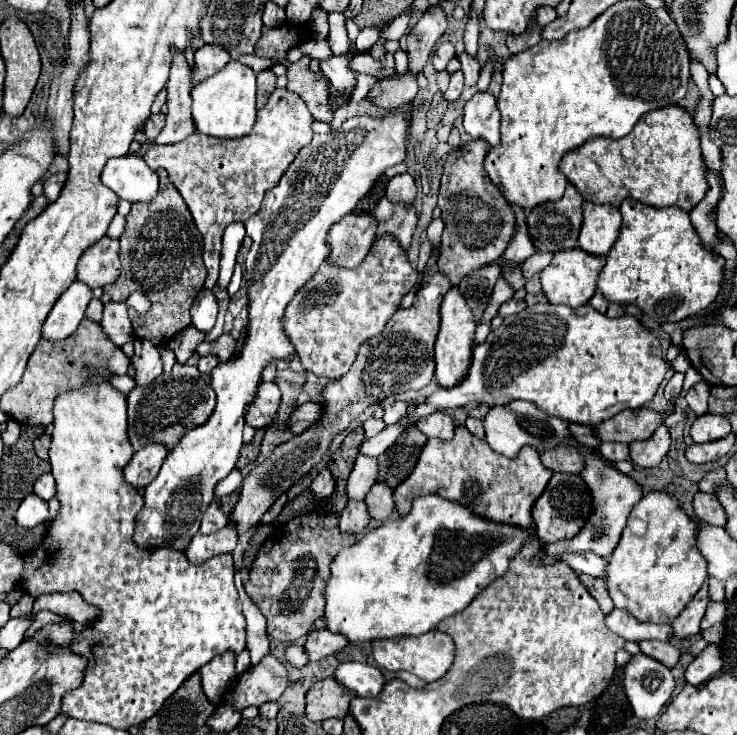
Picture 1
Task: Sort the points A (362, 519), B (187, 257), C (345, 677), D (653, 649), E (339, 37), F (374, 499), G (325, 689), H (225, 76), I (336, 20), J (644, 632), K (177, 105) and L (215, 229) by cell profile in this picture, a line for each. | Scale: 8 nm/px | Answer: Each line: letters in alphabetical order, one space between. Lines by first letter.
A
B
C
D
E I
F
G
H
J
K
L

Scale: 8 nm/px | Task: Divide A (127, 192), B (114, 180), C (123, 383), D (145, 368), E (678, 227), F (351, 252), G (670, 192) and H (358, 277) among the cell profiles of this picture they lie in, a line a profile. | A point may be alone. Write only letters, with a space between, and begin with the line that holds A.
A B
C
D
E
F
G
H

